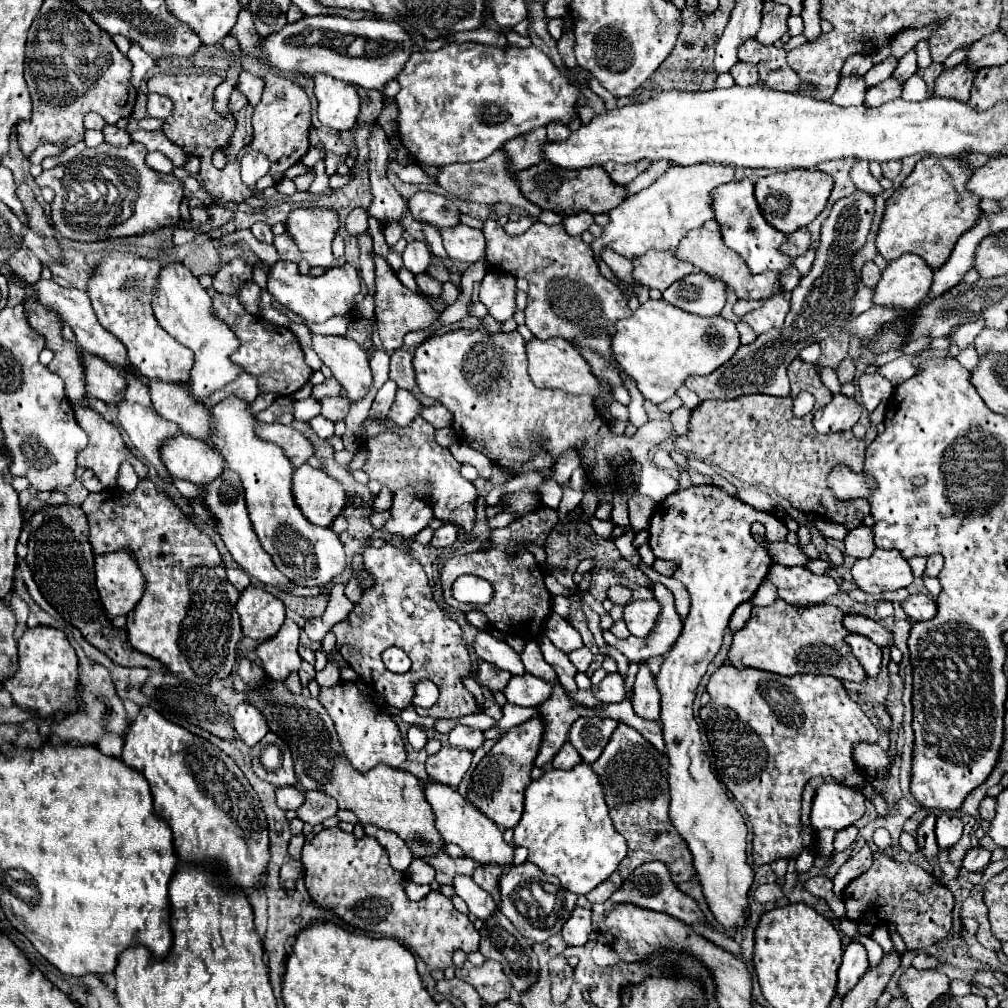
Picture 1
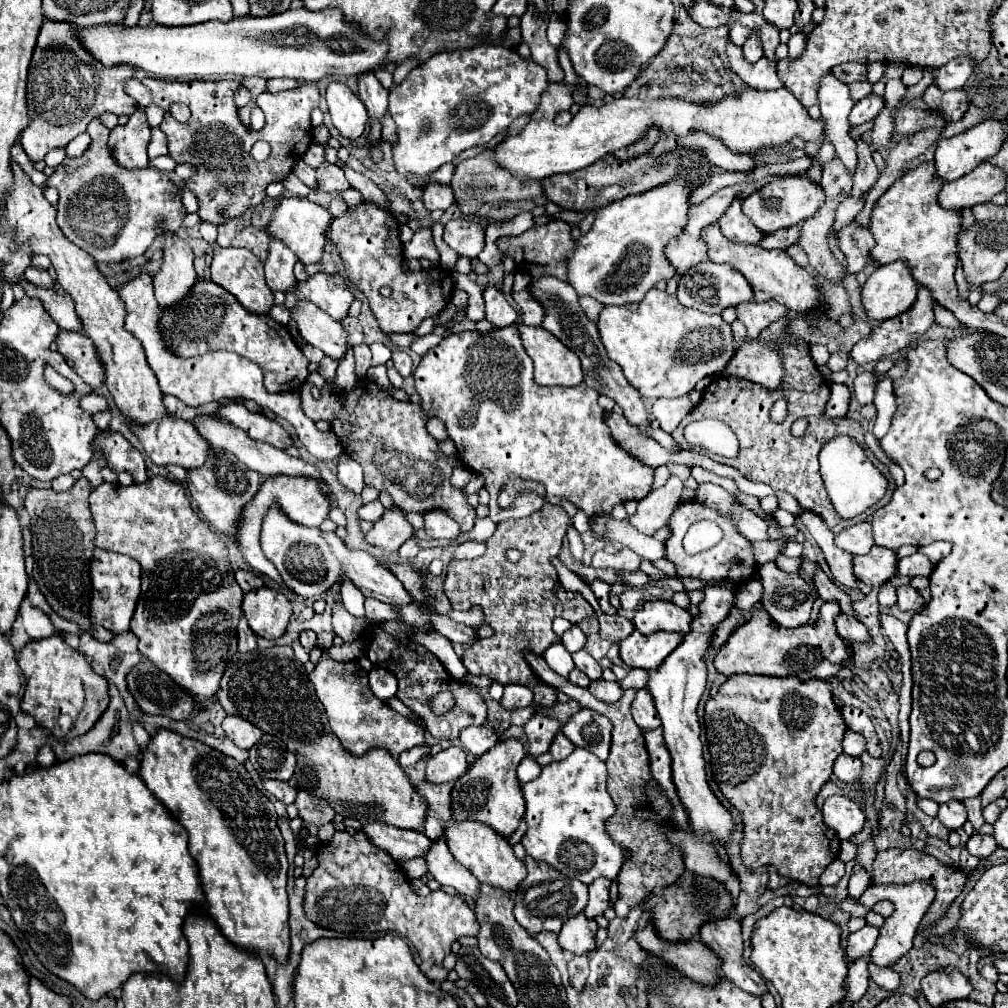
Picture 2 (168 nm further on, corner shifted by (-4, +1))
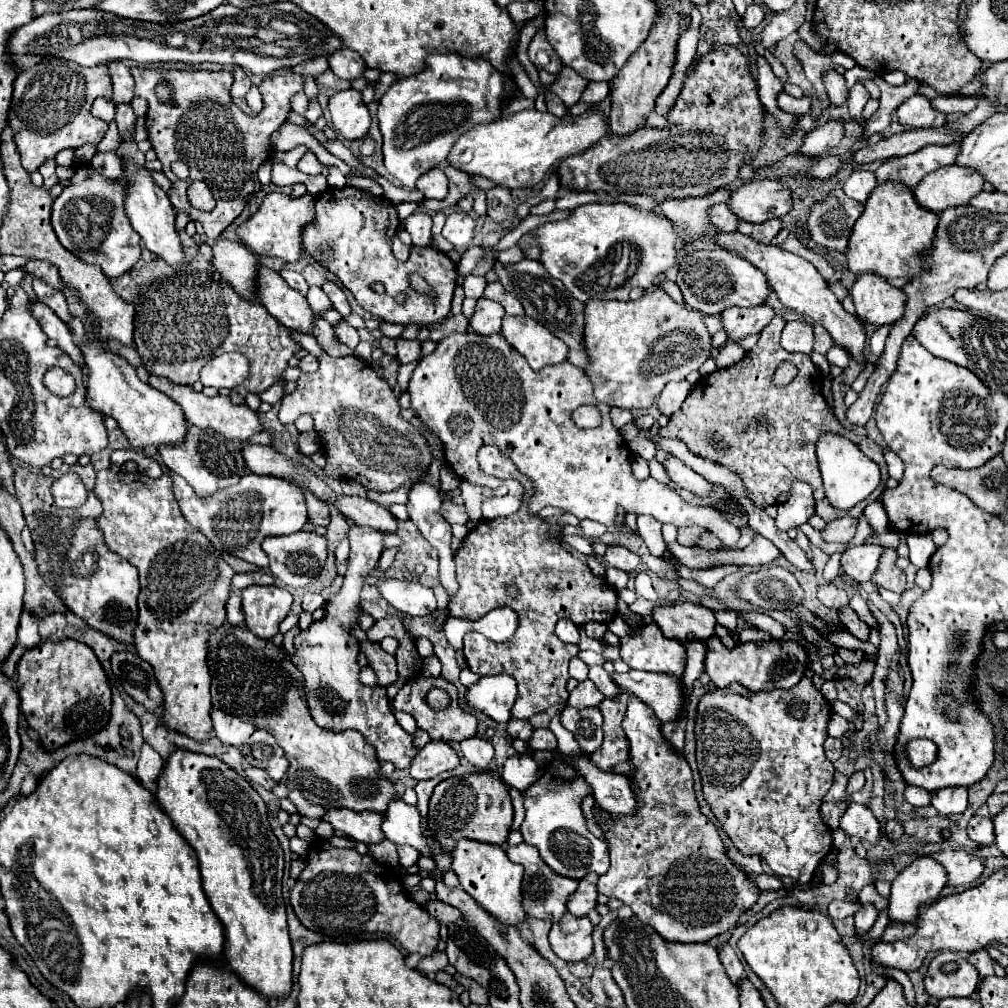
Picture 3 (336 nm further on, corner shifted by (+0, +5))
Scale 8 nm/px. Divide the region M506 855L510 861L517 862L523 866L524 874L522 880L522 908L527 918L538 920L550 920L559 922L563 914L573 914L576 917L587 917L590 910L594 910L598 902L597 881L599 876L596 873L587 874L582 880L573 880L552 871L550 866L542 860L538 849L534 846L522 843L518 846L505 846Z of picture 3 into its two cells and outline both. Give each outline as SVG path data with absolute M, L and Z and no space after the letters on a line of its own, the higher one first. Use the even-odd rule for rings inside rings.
M522 843L518 846L505 846L506 855L510 861L517 862L523 866L524 874L522 880L522 908L526 913L527 918L538 920L550 920L550 922L559 922L563 914L567 914L567 902L570 895L575 893L578 888L579 880L567 878L561 874L552 871L550 866L542 860L538 849L534 846Z
M596 873L587 874L579 881L578 888L570 895L567 902L567 912L576 917L587 917L590 910L594 910L598 902L597 881L599 876Z

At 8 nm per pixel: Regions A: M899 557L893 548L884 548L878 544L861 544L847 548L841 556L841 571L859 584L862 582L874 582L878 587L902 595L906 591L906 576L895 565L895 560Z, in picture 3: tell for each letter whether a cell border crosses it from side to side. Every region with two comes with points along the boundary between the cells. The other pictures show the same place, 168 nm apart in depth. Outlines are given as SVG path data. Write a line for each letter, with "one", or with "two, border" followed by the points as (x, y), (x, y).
A: two, border (884, 548), (877, 567), (871, 576), (871, 580)

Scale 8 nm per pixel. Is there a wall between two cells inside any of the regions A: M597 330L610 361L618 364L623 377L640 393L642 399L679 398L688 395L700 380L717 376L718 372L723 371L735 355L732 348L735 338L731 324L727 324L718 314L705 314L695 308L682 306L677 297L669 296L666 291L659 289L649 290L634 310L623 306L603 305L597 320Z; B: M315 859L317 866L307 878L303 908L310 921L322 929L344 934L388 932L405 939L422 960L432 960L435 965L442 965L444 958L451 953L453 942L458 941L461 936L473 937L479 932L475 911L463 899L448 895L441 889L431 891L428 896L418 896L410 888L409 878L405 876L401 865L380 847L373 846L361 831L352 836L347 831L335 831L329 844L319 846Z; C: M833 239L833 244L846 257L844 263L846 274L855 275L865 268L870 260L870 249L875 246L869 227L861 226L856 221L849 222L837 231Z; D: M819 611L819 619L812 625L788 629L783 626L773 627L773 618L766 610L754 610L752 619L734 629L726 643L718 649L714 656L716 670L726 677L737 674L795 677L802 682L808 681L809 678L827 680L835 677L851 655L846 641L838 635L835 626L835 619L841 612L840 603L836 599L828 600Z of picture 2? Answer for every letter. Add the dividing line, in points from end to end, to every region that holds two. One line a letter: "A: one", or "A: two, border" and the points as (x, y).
A: one
B: one
C: one
D: one

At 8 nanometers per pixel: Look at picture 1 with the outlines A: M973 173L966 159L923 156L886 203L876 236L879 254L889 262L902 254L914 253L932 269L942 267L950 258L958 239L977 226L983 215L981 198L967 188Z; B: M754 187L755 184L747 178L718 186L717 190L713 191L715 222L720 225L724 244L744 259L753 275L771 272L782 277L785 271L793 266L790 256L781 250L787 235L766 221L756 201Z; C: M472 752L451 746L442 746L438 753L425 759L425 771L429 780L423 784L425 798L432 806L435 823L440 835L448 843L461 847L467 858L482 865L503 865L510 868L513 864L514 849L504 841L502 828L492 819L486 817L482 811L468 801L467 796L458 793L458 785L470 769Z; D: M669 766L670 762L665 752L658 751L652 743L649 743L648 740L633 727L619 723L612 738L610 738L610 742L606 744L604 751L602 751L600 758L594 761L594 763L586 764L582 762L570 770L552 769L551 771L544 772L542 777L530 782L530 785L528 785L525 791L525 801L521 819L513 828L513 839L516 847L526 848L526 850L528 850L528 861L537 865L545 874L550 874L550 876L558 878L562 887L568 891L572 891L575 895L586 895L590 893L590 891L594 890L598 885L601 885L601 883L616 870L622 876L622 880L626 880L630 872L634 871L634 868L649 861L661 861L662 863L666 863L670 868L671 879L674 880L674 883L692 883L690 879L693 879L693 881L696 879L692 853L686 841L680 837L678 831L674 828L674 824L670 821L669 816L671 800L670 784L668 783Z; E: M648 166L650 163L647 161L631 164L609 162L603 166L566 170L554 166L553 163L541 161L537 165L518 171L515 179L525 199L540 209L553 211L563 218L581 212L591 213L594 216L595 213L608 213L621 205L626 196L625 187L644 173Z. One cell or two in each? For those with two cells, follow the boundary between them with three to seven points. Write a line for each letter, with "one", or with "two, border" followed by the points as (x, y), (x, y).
A: one
B: one
C: two, border (429, 780), (433, 779), (455, 788)
D: two, border (590, 764), (589, 767), (601, 786), (611, 823), (626, 843), (626, 853), (617, 870)
E: two, border (603, 166), (602, 168), (609, 178), (616, 185), (624, 188)

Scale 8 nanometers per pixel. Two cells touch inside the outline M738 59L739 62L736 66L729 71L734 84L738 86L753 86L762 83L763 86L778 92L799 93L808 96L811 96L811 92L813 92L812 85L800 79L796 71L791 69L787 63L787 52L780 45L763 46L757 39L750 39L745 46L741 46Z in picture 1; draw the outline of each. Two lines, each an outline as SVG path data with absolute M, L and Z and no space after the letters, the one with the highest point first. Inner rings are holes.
M753 38L746 42L745 46L741 46L738 59L744 63L751 64L751 66L755 66L760 83L773 91L799 93L808 96L811 96L811 92L813 92L812 85L800 79L796 71L791 69L791 66L787 63L787 52L780 45L763 46L757 39Z
M739 61L729 73L732 76L732 80L734 80L734 84L738 86L753 86L760 83L755 66L751 66L751 64L743 61Z

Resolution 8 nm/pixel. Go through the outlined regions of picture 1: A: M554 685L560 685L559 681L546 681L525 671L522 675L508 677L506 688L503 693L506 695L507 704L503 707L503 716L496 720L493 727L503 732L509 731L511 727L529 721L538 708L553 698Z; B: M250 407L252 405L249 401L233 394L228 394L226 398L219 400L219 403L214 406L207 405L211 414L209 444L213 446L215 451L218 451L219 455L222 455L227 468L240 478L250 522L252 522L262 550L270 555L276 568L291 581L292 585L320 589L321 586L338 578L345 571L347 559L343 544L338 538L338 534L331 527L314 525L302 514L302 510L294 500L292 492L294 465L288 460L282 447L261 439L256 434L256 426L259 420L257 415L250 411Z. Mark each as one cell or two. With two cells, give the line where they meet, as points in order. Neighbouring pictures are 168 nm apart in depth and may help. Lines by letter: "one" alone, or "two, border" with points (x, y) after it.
A: two, border (507, 704), (510, 703), (522, 707), (531, 706), (537, 709)
B: one

